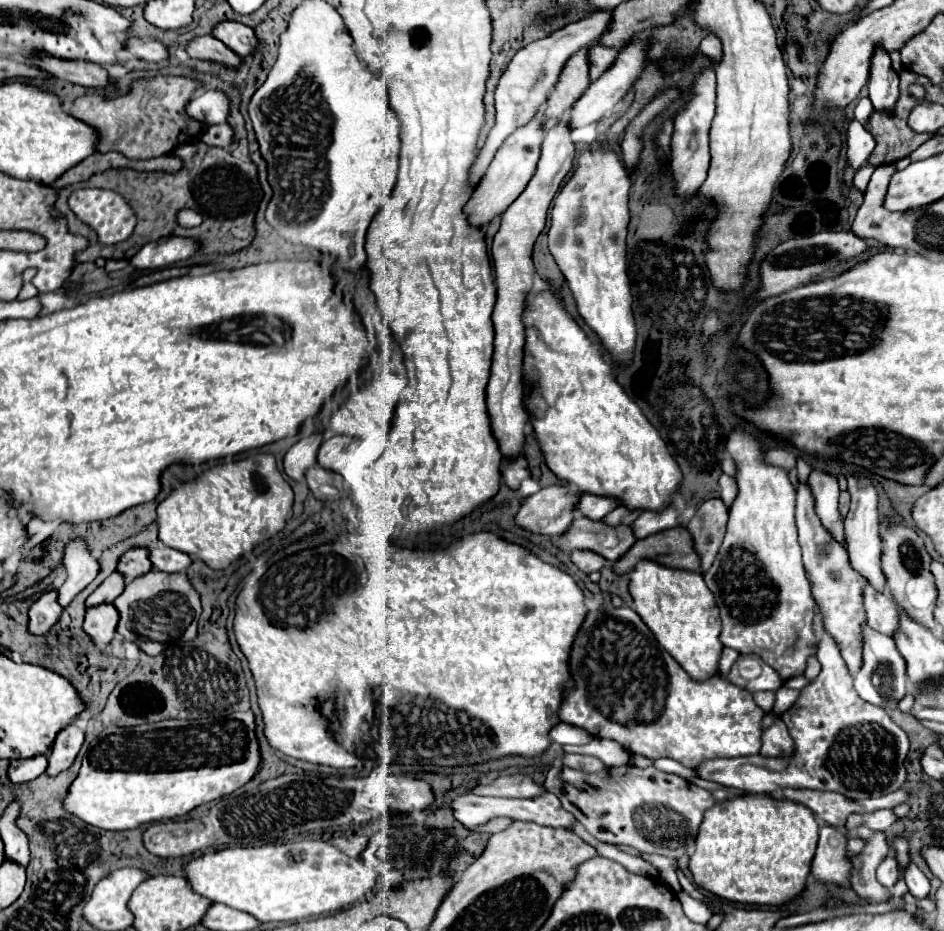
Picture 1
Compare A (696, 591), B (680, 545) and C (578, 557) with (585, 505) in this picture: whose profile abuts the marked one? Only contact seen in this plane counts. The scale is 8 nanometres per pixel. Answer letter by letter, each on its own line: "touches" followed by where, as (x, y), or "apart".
A: apart
B: apart
C: apart

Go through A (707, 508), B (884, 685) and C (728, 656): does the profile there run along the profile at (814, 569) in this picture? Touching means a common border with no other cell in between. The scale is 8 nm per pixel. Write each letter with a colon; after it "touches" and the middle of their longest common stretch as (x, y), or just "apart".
A: apart
B: touches (860, 648)
C: apart

